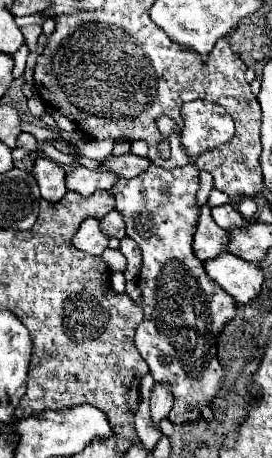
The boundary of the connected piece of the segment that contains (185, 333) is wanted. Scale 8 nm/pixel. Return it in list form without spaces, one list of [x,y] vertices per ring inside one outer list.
[[[191,164],[173,170],[151,166],[145,170],[145,174],[139,174],[131,180],[119,178],[111,192],[117,200],[115,208],[125,218],[127,236],[131,236],[143,252],[143,266],[137,284],[143,294],[141,306],[145,318],[135,332],[135,346],[141,352],[143,360],[149,364],[155,382],[167,384],[173,392],[175,402],[169,420],[173,424],[197,422],[197,418],[203,416],[203,408],[211,408],[211,400],[221,392],[225,370],[217,358],[217,338],[225,322],[235,318],[237,310],[235,300],[217,282],[213,282],[213,278],[209,278],[203,262],[193,252],[193,234],[199,220],[199,206],[195,198],[199,192],[199,170]]]

